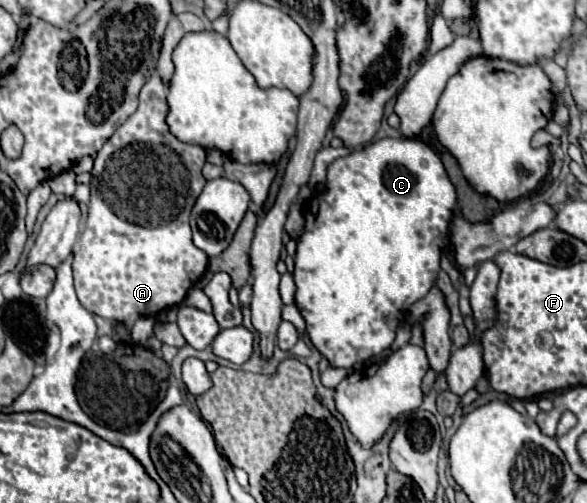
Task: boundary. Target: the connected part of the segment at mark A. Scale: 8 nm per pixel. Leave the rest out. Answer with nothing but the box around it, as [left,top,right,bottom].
[73,75,209,329]

